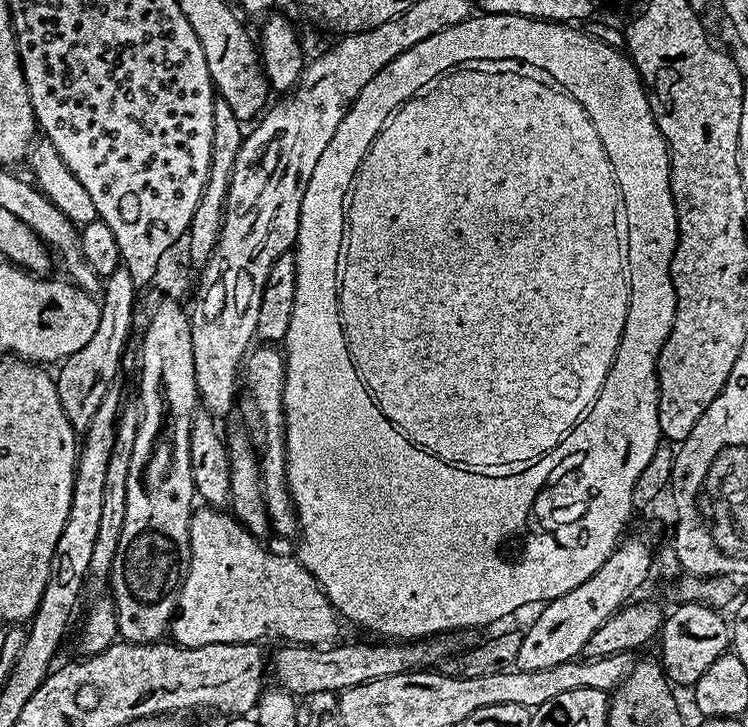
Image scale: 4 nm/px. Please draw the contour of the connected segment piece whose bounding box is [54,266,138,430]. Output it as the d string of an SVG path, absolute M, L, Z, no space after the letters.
M123 266L116 268L114 274L107 276L102 284L100 321L98 330L94 330L94 338L90 338L90 342L86 342L82 350L78 350L62 361L59 365L60 373L55 373L54 379L58 398L62 402L62 410L68 421L72 423L72 427L77 430L87 428L88 423L93 421L94 414L98 414L98 406L102 406L102 398L106 398L108 391L117 383L116 375L120 372L120 359L124 356L124 347L127 346L128 335L132 332L132 319L136 316L136 292L138 292L138 285L130 278L130 270L126 270Z

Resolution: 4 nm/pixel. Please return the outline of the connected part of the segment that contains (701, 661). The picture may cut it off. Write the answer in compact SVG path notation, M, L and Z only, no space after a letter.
M681 603L680 608L669 611L660 630L658 659L664 665L664 675L673 685L691 686L706 674L714 660L723 656L730 648L730 624L723 611L710 608L707 604Z

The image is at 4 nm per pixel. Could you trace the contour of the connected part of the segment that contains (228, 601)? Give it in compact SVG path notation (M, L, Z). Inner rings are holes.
M211 506L197 507L190 518L188 529L190 530L190 554L192 557L188 563L188 572L184 575L184 585L176 603L176 615L172 617L170 625L171 639L179 644L181 648L210 646L211 644L254 644L263 641L263 636L281 636L284 642L292 646L328 646L339 637L336 635L340 632L340 624L342 625L340 613L332 605L330 598L326 598L326 594L318 586L318 582L312 577L310 570L306 570L306 566L302 566L295 555L279 556L276 552L267 552L260 545L263 543L257 537L251 536L241 526L239 520L233 518L227 511L217 510Z

